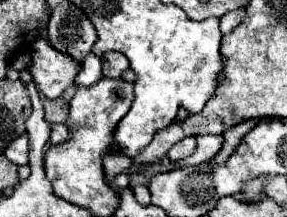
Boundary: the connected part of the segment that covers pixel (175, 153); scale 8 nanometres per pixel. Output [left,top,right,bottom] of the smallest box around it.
[168,136,196,160]

